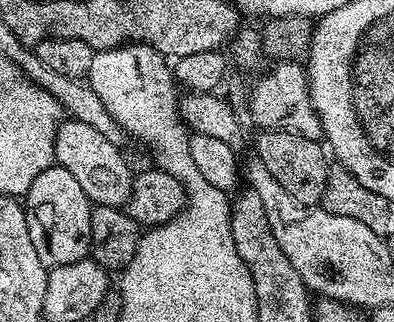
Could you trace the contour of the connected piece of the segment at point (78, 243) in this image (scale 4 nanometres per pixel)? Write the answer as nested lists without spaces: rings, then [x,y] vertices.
[[[58,164],[42,171],[42,175],[30,183],[30,191],[24,194],[22,204],[26,227],[30,227],[30,240],[34,242],[34,251],[38,251],[38,259],[42,259],[44,265],[78,263],[89,256],[92,247],[90,215],[94,206],[70,171]]]

